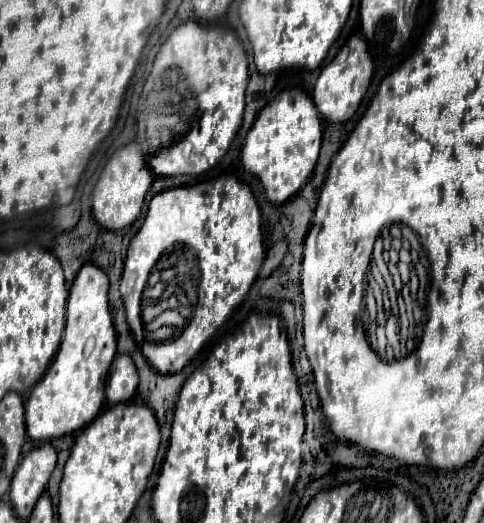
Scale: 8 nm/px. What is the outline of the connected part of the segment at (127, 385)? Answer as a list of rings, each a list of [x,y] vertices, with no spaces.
[[[118,354],[110,368],[110,378],[106,386],[106,402],[120,404],[132,400],[138,386],[138,370],[128,354]]]

